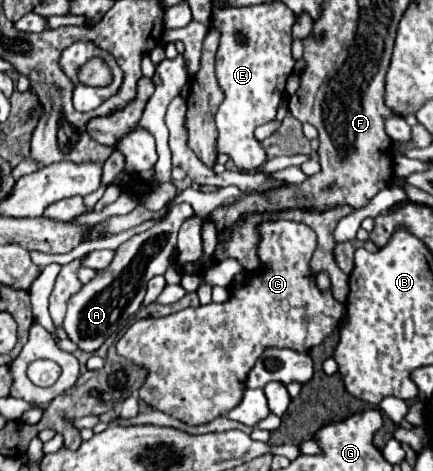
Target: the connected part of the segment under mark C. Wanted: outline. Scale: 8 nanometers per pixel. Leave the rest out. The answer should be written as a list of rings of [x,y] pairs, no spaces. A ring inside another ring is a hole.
[[[287,219],[261,221],[257,231],[261,237],[257,243],[261,269],[253,271],[251,279],[247,279],[243,287],[235,287],[225,303],[209,303],[195,309],[189,307],[161,319],[139,319],[131,323],[123,337],[117,341],[117,353],[121,357],[147,367],[149,371],[143,387],[139,389],[139,399],[149,407],[163,411],[187,425],[211,423],[215,417],[229,413],[241,403],[245,395],[247,373],[265,349],[279,347],[305,353],[319,345],[339,325],[339,319],[345,313],[345,305],[337,303],[331,291],[321,291],[315,283],[315,277],[311,275],[309,259],[317,247],[313,231],[303,223]]]

